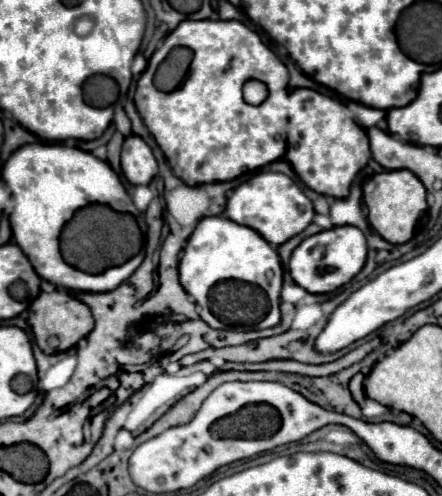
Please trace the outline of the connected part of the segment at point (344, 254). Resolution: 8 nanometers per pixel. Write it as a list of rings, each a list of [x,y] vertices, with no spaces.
[[[338,226],[306,238],[290,258],[292,280],[312,294],[334,293],[348,284],[366,262],[366,238],[356,226]]]

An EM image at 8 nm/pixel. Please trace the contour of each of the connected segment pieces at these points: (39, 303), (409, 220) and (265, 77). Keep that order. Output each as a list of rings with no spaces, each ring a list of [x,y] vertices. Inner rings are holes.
[[[56,290],[56,292],[50,292],[50,294],[42,292],[42,294],[30,304],[30,308],[28,308],[28,322],[30,322],[32,330],[34,330],[36,344],[38,344],[46,354],[54,352],[54,350],[50,350],[48,344],[46,344],[48,336],[52,336],[52,334],[58,336],[58,338],[60,338],[58,350],[64,352],[64,350],[70,350],[72,346],[76,346],[76,342],[78,342],[80,338],[84,338],[84,336],[94,328],[94,318],[92,318],[92,314],[90,314],[90,308],[88,308],[84,302],[80,302],[78,298],[70,296],[68,292],[58,292],[58,290]]]
[[[392,170],[374,174],[363,184],[363,202],[368,208],[370,226],[390,244],[404,244],[412,238],[416,222],[426,206],[426,188],[408,170]]]
[[[184,20],[174,32],[170,32],[162,46],[152,54],[148,68],[142,72],[136,88],[136,108],[144,118],[146,128],[156,138],[162,148],[172,172],[188,186],[208,184],[208,182],[226,182],[234,180],[246,172],[254,172],[274,160],[285,159],[288,150],[288,120],[292,108],[292,92],[298,88],[289,85],[287,67],[278,60],[278,56],[260,40],[260,36],[244,26],[238,20]],[[174,46],[188,46],[194,52],[190,64],[190,74],[180,88],[174,92],[160,92],[154,86],[153,78],[156,66],[166,58]],[[248,80],[260,80],[268,88],[268,98],[252,106],[244,102],[242,86]]]

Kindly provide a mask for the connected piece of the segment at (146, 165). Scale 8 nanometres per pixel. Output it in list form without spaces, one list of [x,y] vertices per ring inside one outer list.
[[[128,136],[122,146],[122,172],[130,184],[150,184],[158,172],[158,162],[150,146],[140,136]]]

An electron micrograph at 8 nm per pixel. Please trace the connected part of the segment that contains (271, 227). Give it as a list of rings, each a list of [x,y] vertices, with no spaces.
[[[258,172],[250,180],[242,182],[232,196],[228,198],[226,216],[234,220],[236,224],[248,226],[256,230],[264,240],[268,240],[272,246],[280,246],[292,236],[300,234],[314,218],[314,206],[306,198],[306,194],[294,184],[292,178],[280,172]]]

